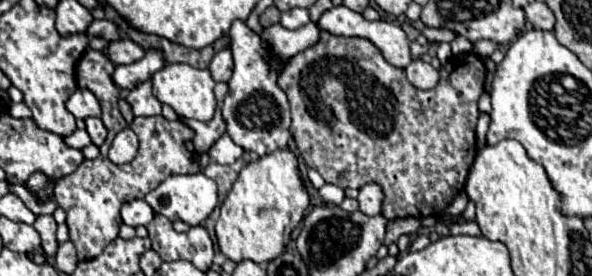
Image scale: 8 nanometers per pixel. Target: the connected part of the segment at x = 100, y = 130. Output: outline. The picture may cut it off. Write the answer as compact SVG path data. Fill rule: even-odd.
M88 117L88 119L86 119L86 131L88 131L92 143L98 147L105 142L108 134L104 123L102 123L100 119L94 119L94 117Z

